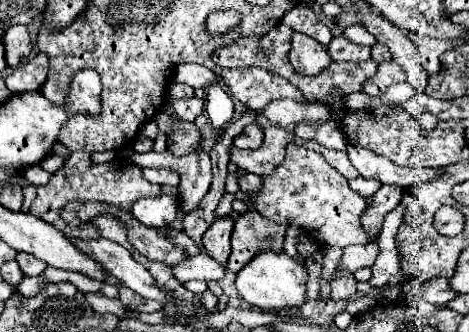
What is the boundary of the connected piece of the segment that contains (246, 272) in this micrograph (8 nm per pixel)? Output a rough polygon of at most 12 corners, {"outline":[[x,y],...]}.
{"outline":[[286,253],[256,255],[236,277],[272,313],[306,303],[308,273]]}

